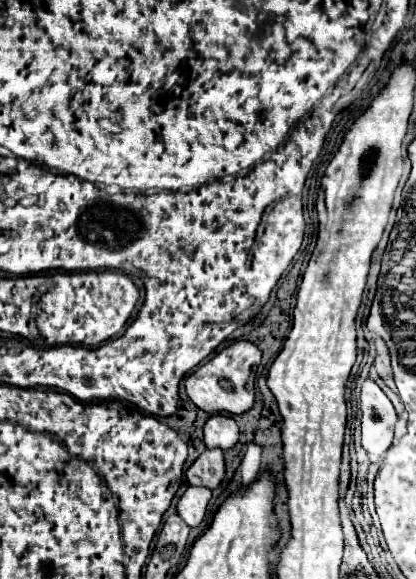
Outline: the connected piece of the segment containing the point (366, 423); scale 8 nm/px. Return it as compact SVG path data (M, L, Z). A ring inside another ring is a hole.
M365 380L361 388L361 444L369 454L385 452L393 442L393 426L397 422L395 408L383 390L373 382Z

